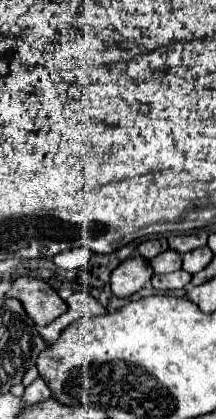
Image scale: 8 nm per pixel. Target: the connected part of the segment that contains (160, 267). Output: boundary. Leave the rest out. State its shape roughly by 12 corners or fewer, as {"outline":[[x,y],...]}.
{"outline":[[169,249],[149,263],[155,273],[181,269],[181,255]]}

